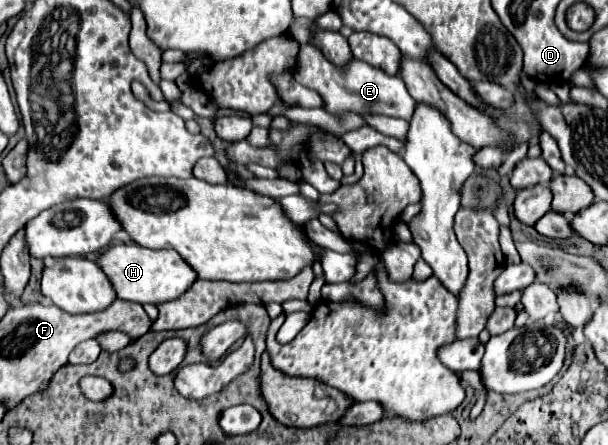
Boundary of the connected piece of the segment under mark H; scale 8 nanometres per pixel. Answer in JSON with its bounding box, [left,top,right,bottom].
[96,244,196,304]

